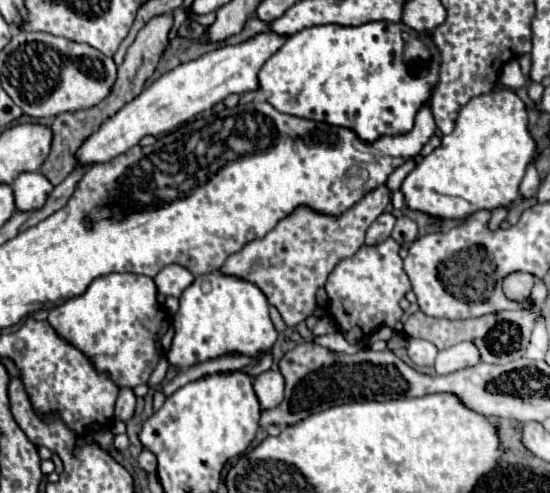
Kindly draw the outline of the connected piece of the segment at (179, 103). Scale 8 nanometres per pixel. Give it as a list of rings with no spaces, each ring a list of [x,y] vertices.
[[[262,31],[242,43],[222,45],[218,49],[200,55],[194,61],[178,65],[176,69],[154,81],[148,89],[144,89],[134,101],[122,107],[114,117],[104,121],[104,125],[92,137],[88,137],[86,143],[78,149],[76,155],[78,163],[80,165],[106,163],[122,155],[130,147],[134,147],[142,137],[168,133],[174,127],[192,119],[194,115],[214,107],[216,103],[222,103],[232,93],[242,95],[248,91],[256,91],[260,87],[258,83],[260,67],[266,63],[270,55],[274,55],[284,45],[286,39],[288,39],[286,35],[278,35],[274,31]]]

